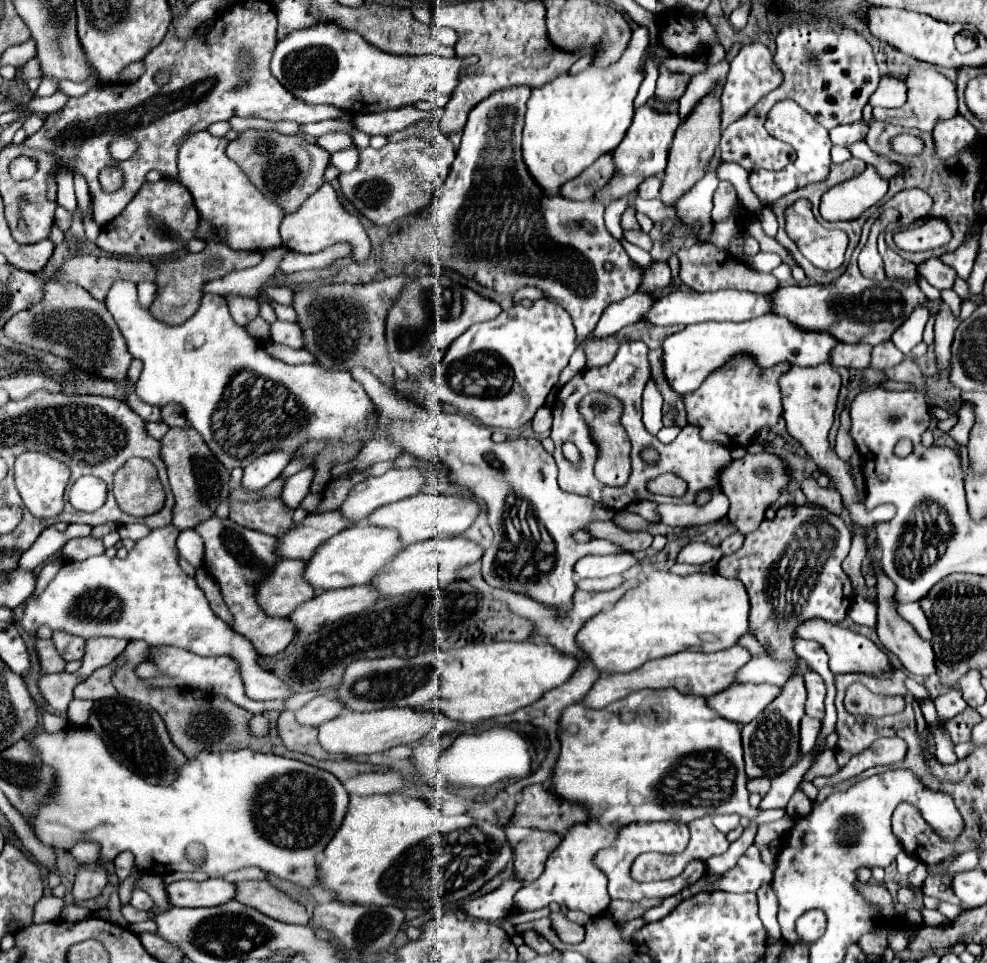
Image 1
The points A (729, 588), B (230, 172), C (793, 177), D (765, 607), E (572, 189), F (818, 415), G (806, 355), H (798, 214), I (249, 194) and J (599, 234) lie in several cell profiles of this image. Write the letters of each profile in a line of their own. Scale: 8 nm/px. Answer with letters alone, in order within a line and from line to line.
A
B I
C
D
E
F
G
H
J

